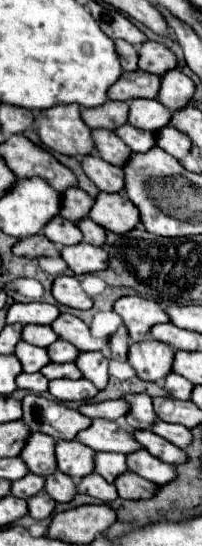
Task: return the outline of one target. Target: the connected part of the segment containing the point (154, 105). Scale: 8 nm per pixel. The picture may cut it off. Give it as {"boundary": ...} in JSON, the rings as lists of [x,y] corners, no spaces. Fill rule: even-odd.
{"boundary":[[[135,98],[129,102],[129,120],[127,122],[133,124],[135,128],[157,132],[159,128],[169,124],[169,120],[171,120],[171,112],[157,98],[153,100]]]}

